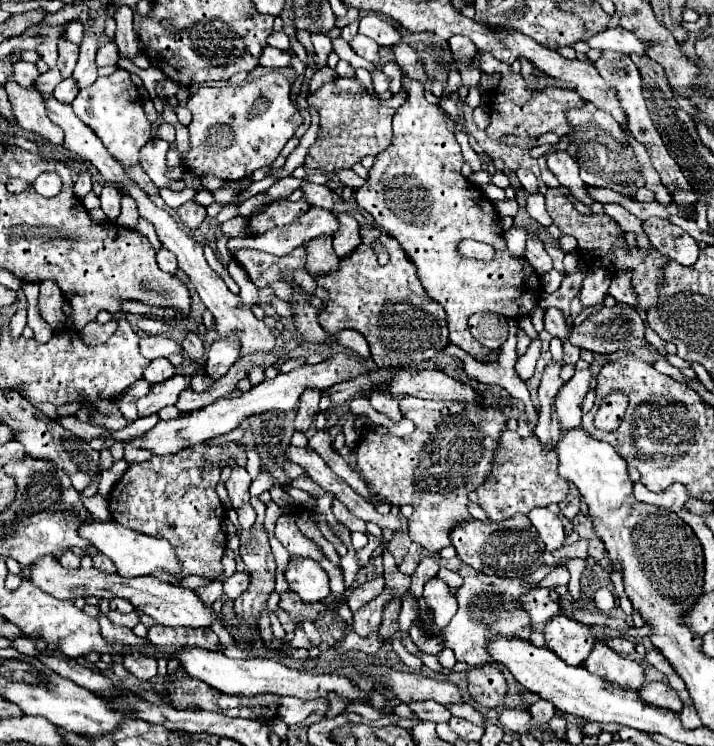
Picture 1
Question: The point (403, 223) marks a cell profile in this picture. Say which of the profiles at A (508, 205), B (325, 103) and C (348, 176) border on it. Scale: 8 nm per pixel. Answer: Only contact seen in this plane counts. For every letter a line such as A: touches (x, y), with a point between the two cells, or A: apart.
A: touches (496, 210)
B: touches (392, 132)
C: touches (360, 185)

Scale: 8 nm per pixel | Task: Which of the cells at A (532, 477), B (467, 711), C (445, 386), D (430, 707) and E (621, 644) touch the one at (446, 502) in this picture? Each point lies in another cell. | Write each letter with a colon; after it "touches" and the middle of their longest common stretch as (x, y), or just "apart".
A: touches (494, 460)
B: apart
C: touches (439, 399)
D: apart
E: apart

